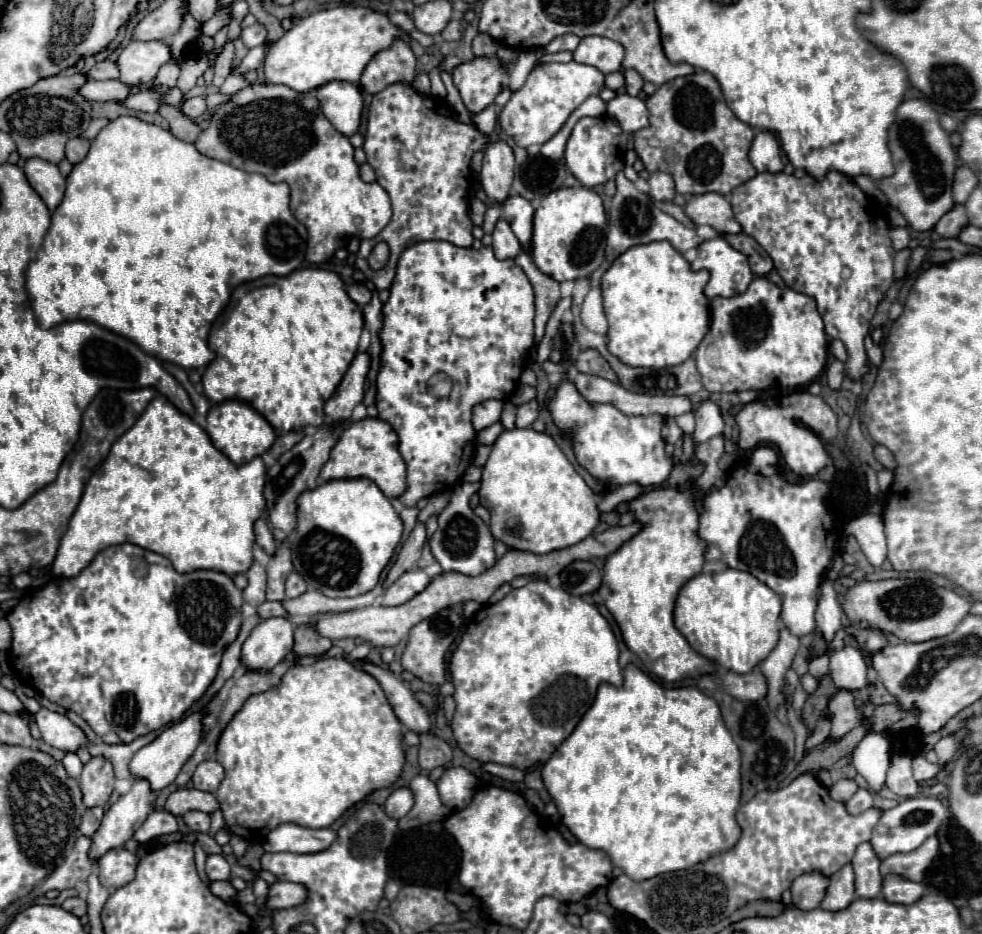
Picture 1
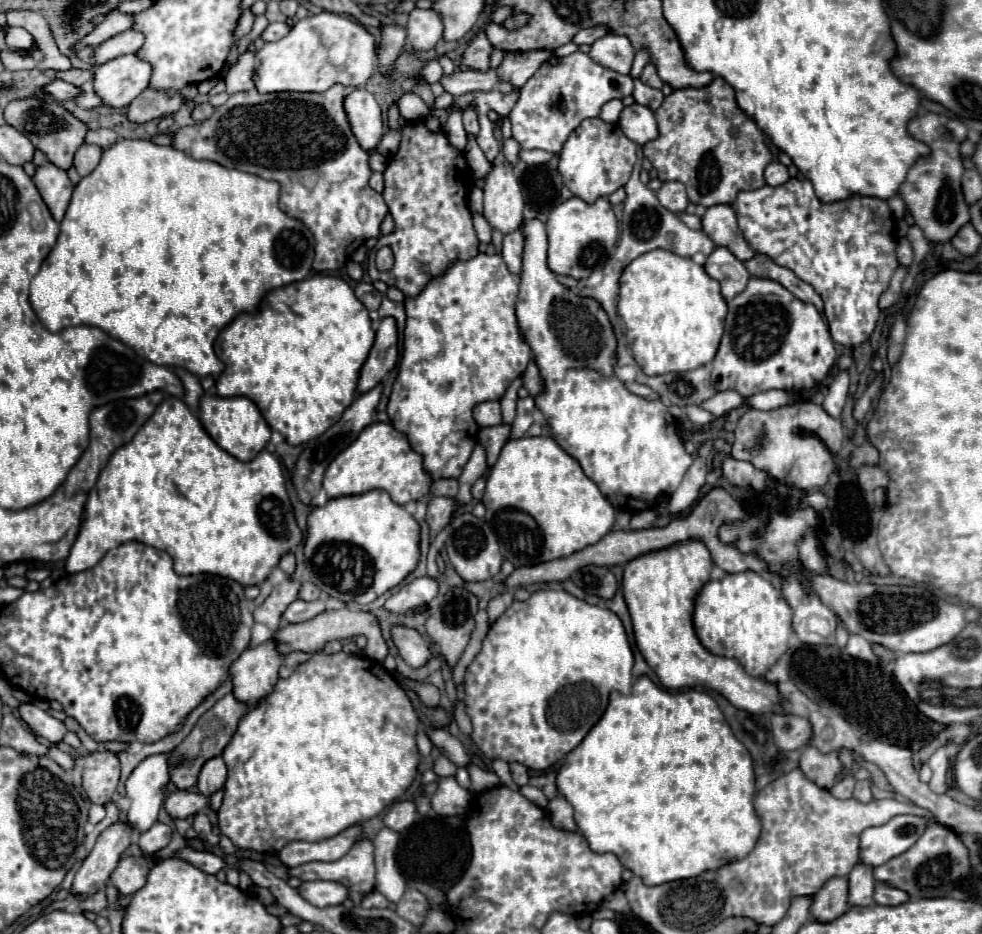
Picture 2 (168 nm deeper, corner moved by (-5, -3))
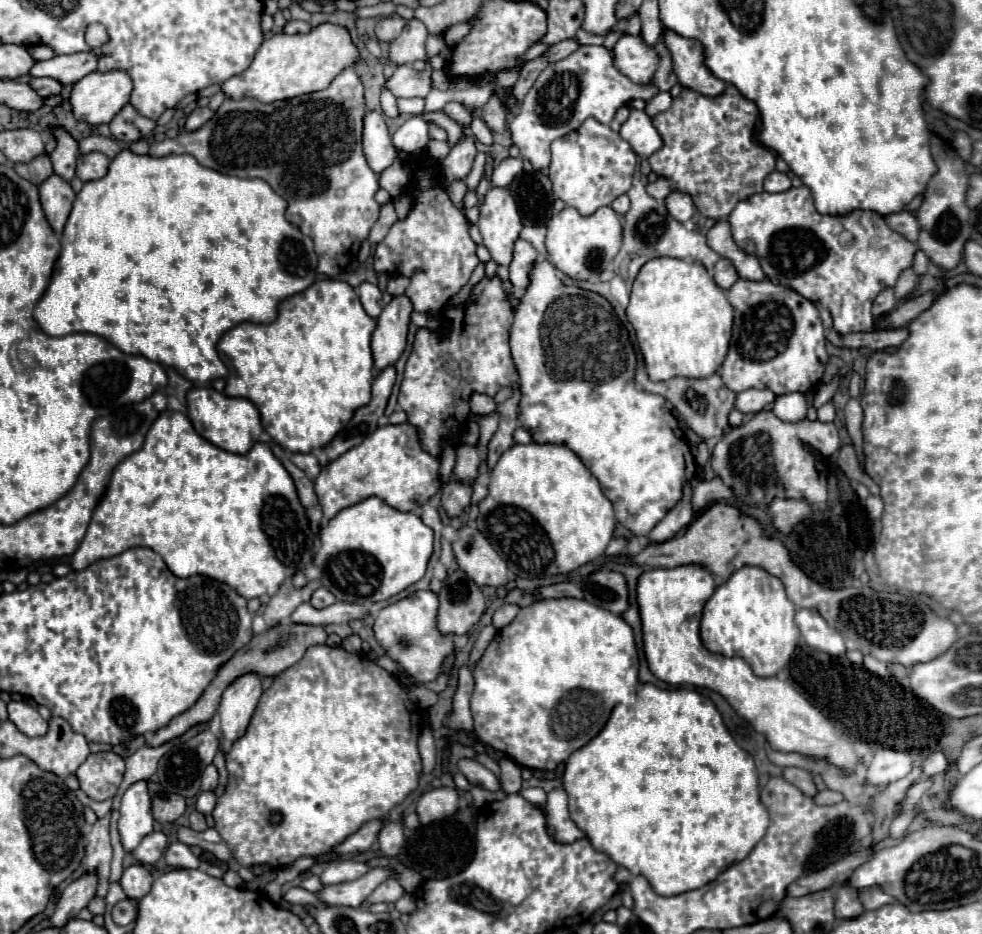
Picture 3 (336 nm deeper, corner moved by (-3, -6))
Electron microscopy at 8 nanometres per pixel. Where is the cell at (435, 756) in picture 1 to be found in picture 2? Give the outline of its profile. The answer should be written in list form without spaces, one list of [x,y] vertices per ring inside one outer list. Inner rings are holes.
[[[473,763],[467,765],[467,771],[471,775],[471,791],[473,793],[481,793],[481,791],[487,791],[487,789],[499,785],[499,777],[495,773],[483,771],[483,769],[475,767]]]

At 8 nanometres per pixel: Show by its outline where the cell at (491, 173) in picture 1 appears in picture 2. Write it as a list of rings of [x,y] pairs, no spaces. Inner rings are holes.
[[[493,165],[485,177],[483,217],[503,235],[523,223],[523,193],[511,165]]]

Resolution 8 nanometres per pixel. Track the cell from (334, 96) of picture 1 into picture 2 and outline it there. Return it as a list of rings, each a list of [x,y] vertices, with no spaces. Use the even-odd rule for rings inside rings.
[[[353,89],[345,97],[345,113],[347,113],[351,131],[357,137],[359,145],[365,151],[373,149],[383,135],[381,109],[375,97],[365,89]]]

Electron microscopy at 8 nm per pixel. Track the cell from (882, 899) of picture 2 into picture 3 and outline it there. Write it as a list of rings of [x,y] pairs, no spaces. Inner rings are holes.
[[[871,886],[865,890],[859,890],[859,902],[863,904],[865,910],[877,910],[885,904],[893,904],[895,898],[889,898],[889,894],[885,894],[879,886]]]

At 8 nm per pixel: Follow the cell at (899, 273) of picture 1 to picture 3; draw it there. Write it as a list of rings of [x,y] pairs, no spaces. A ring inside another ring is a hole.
[[[893,288],[883,290],[883,292],[875,298],[875,302],[873,302],[873,316],[875,316],[875,318],[877,318],[877,316],[883,316],[883,314],[891,312],[895,306],[897,306],[897,300],[893,298]]]

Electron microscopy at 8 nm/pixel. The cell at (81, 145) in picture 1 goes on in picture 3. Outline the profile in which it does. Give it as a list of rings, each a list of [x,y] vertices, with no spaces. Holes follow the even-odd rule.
[[[89,152],[85,156],[79,156],[79,160],[77,160],[77,176],[83,182],[99,180],[99,178],[103,178],[107,174],[109,162],[111,160],[101,152]]]

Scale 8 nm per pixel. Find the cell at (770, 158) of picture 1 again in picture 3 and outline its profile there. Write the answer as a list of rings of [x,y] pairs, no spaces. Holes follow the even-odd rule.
[[[773,172],[773,174],[769,174],[769,178],[765,178],[765,190],[767,192],[785,192],[789,188],[791,188],[791,180],[787,178],[787,174]]]

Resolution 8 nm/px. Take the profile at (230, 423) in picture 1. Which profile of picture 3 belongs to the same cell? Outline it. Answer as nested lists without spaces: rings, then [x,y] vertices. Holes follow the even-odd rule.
[[[191,388],[187,392],[187,416],[203,438],[235,454],[245,454],[259,440],[259,434],[263,430],[259,410],[253,402],[245,398],[225,396],[213,388]]]

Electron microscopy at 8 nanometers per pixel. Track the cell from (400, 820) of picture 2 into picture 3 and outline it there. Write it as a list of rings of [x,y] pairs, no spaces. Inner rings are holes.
[[[399,820],[387,822],[383,826],[383,830],[379,832],[379,850],[381,850],[381,854],[387,856],[387,858],[397,858],[403,844],[405,844],[405,836],[403,836],[401,822]]]

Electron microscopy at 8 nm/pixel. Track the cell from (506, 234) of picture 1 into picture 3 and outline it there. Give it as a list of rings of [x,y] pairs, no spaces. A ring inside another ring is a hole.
[[[517,240],[515,242],[515,252],[513,252],[513,262],[509,266],[509,274],[511,274],[511,282],[515,284],[517,292],[523,292],[529,282],[531,282],[531,270],[537,262],[537,250],[525,242],[525,240]]]

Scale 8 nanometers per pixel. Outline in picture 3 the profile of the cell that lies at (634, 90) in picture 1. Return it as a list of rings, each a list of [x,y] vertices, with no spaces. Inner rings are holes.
[[[663,36],[657,40],[655,50],[657,50],[657,54],[661,56],[661,66],[659,66],[657,74],[655,74],[653,84],[655,84],[659,90],[665,90],[665,92],[667,92],[667,90],[671,90],[671,88],[677,84],[677,74],[673,72],[673,58],[671,58],[669,48],[667,48],[665,42],[663,42]]]

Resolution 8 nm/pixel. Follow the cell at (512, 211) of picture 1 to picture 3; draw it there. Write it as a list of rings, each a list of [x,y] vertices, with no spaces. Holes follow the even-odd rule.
[[[547,260],[537,262],[537,266],[533,268],[531,274],[531,284],[525,290],[521,304],[515,308],[515,320],[511,326],[511,354],[513,354],[513,362],[515,368],[519,372],[519,390],[521,390],[521,400],[519,400],[519,422],[521,426],[531,432],[533,440],[537,444],[563,444],[569,450],[573,450],[581,462],[589,468],[589,472],[599,480],[603,494],[613,502],[615,508],[615,516],[619,520],[619,524],[623,524],[627,530],[631,530],[635,536],[647,536],[653,526],[657,522],[661,522],[665,518],[665,514],[675,508],[675,504],[683,498],[683,484],[687,480],[695,478],[695,466],[693,466],[693,458],[691,458],[691,466],[689,466],[689,474],[687,474],[687,456],[689,456],[689,446],[683,438],[683,432],[677,424],[677,418],[665,408],[665,398],[663,396],[655,396],[643,390],[635,390],[635,350],[633,344],[629,340],[629,332],[627,328],[621,324],[621,320],[617,318],[613,306],[609,306],[609,302],[595,292],[583,290],[579,286],[565,286],[557,274],[555,274],[555,266],[549,264]]]

